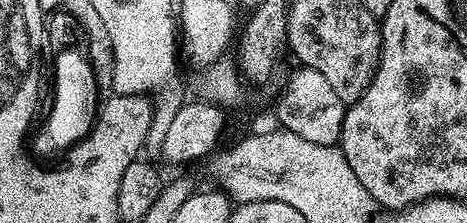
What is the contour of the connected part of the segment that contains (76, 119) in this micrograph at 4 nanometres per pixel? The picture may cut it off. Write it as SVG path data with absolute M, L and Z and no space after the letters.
M62 48L56 55L53 67L53 99L43 125L32 150L41 155L51 155L77 144L92 129L99 108L99 90L89 63L88 56L76 48Z

